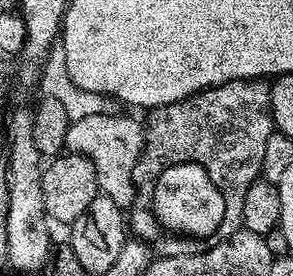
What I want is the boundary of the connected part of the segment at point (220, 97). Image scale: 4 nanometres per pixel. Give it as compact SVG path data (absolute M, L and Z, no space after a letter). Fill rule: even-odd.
M238 79L237 81L229 81L220 87L213 87L210 91L200 91L197 95L191 95L187 99L177 101L173 105L165 105L164 107L156 107L150 112L151 115L145 119L145 138L143 140L143 155L139 158L139 164L135 167L134 181L135 181L135 202L129 208L129 227L138 238L142 239L144 243L150 245L160 256L166 257L168 255L185 255L188 256L198 250L197 239L175 239L173 233L169 233L169 229L163 227L163 223L157 217L157 207L155 201L171 201L175 197L173 191L181 191L181 195L187 195L181 203L175 203L175 209L191 209L191 213L195 211L195 221L215 219L215 235L213 231L213 239L215 243L225 241L234 233L243 227L243 210L245 209L245 193L249 193L249 185L260 178L263 169L263 158L265 157L265 141L269 141L269 137L275 131L275 122L271 116L271 83L262 79ZM193 173L193 179L197 179L201 185L209 185L209 187L189 187L191 179L187 179L187 175Z

